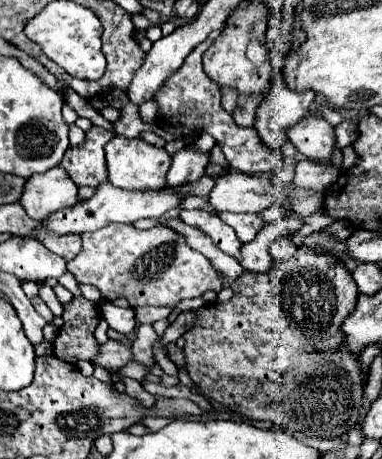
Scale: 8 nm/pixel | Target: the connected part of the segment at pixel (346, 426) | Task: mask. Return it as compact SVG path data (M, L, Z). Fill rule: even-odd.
M299 245L291 259L279 261L279 267L273 265L269 273L243 271L243 275L231 283L231 289L233 297L227 303L209 303L197 309L193 327L183 335L185 367L199 391L247 419L269 419L297 435L337 439L349 433L357 423L365 379L361 377L357 355L339 351L339 339L343 339L343 335L339 335L339 323L343 323L347 311L355 307L359 295L345 263L321 247ZM289 417L315 419L315 423L289 421Z

